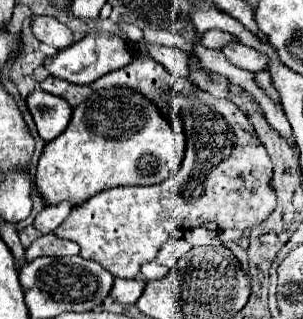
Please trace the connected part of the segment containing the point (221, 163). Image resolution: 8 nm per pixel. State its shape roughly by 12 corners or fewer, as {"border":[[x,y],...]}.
{"border":[[139,57],[97,79],[181,111],[159,185],[113,187],[53,231],[135,279],[175,230],[251,229],[275,209],[247,115]]}

